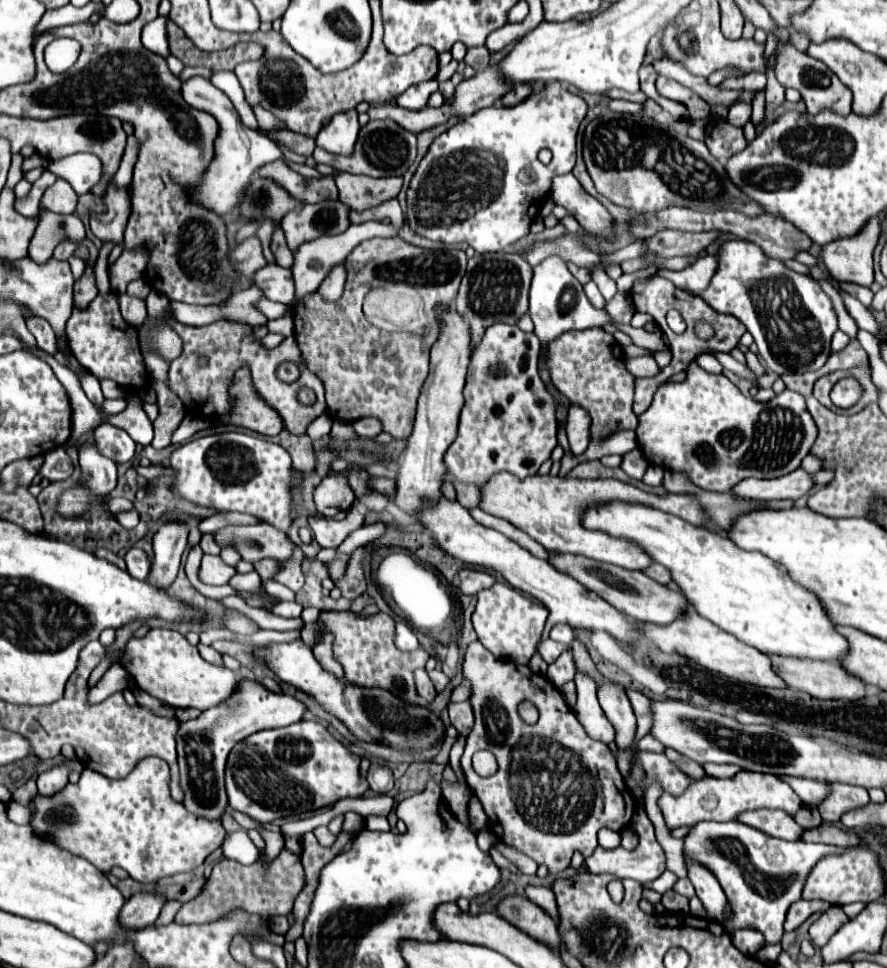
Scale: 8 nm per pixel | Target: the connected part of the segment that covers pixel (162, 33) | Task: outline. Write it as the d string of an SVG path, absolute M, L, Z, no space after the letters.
M156 17L142 29L142 43L148 51L168 57L168 41L166 41L166 17Z

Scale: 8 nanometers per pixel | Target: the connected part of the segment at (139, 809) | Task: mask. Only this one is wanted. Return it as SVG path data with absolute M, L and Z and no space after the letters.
M148 757L130 773L130 777L122 781L112 781L96 771L84 769L78 783L68 783L58 793L44 797L36 795L30 803L32 809L32 825L36 829L54 829L42 831L42 839L58 845L72 855L78 855L90 861L98 871L108 873L114 865L128 871L128 875L140 883L156 883L160 877L168 877L180 871L190 871L198 867L214 849L218 849L224 841L224 827L220 821L204 821L196 815L190 815L182 803L172 801L168 791L168 765L158 757Z

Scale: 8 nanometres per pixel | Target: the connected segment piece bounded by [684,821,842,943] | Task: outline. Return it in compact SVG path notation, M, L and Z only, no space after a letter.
M700 821L690 827L684 837L684 857L704 865L724 889L732 917L726 921L726 931L736 933L740 929L754 929L764 933L766 943L776 943L784 933L784 919L788 907L802 899L804 883L814 865L828 857L840 855L842 847L806 843L806 841L784 841L770 837L740 821Z

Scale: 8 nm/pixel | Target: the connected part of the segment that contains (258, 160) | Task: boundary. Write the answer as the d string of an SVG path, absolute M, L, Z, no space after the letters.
M192 77L186 83L182 83L182 97L192 107L210 113L220 125L220 133L218 133L218 139L214 145L216 147L214 163L208 167L208 173L202 177L202 183L192 191L192 197L198 203L206 203L206 207L210 207L212 211L226 215L228 211L232 211L238 205L238 199L244 195L246 187L250 185L250 177L256 169L260 169L266 163L278 161L278 159L282 159L286 163L288 159L278 149L278 145L272 139L268 139L268 135L246 127L238 119L238 113L234 111L234 105L230 103L230 99L222 91L218 91L208 79Z

